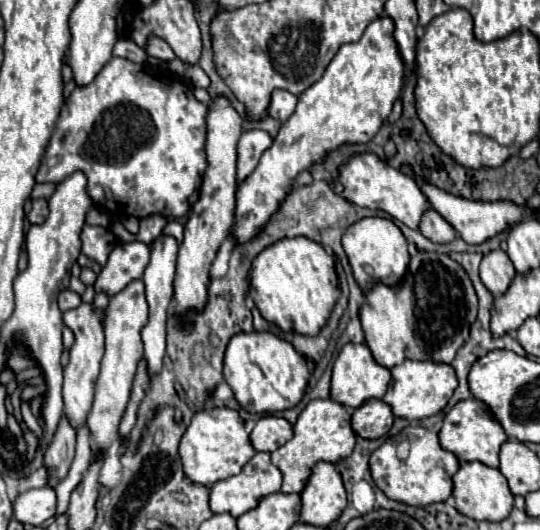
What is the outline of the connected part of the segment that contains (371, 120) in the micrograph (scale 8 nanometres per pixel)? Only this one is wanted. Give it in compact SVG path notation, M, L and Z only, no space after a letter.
M390 18L370 22L360 42L340 46L324 76L298 96L294 114L282 122L272 146L262 154L254 172L238 182L232 228L236 244L250 242L262 232L270 218L280 210L280 204L290 194L294 180L302 170L324 162L324 158L342 144L370 142L386 122L392 104L400 98L404 86L404 62L398 58L392 30L394 22L390 22Z

